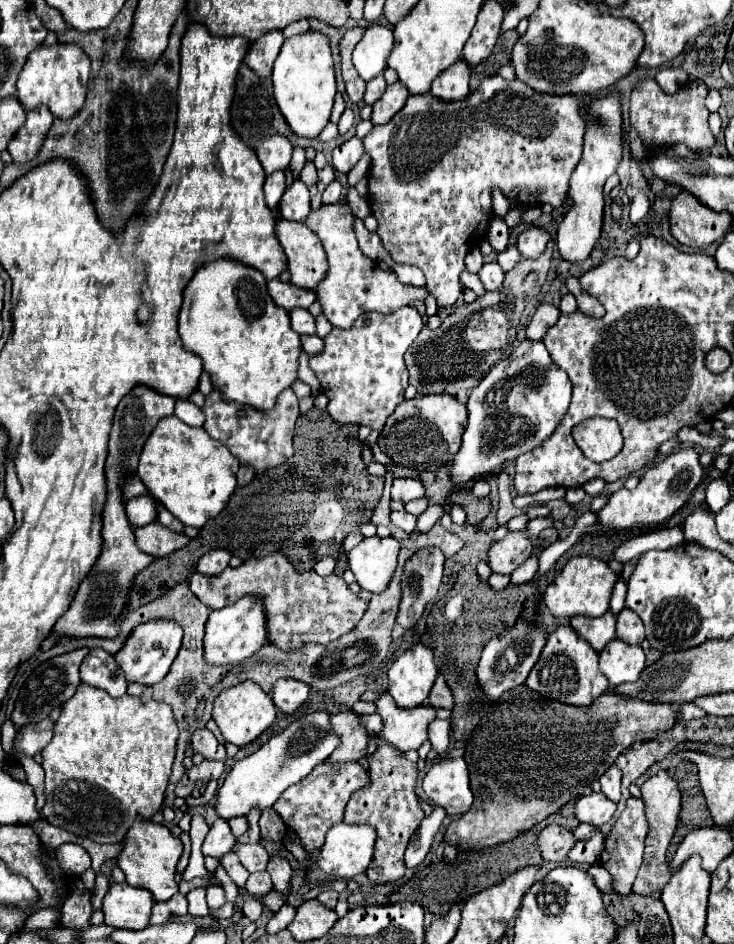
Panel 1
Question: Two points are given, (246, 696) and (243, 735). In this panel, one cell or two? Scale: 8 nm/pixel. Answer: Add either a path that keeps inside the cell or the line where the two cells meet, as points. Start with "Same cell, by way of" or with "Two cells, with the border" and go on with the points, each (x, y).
Same cell, by way of (242, 723)

